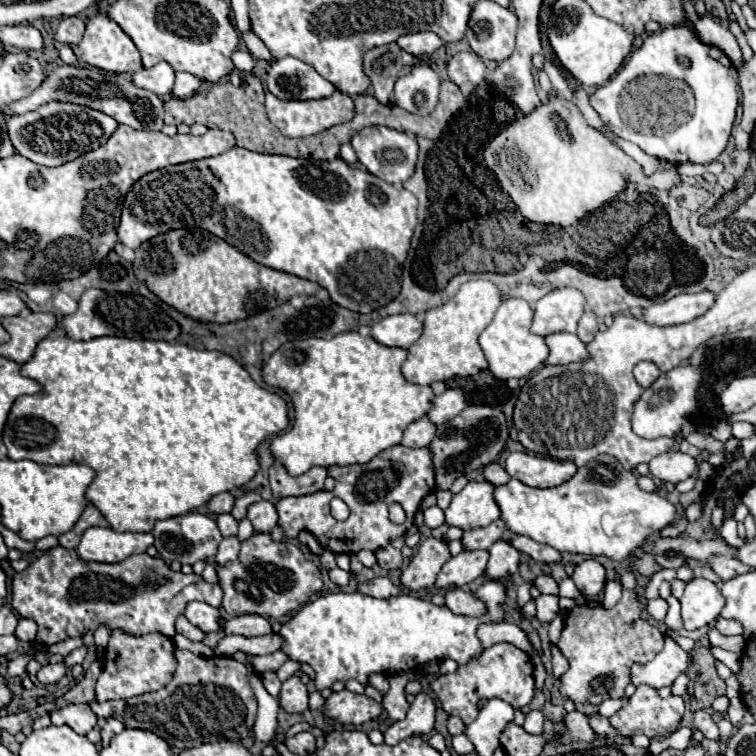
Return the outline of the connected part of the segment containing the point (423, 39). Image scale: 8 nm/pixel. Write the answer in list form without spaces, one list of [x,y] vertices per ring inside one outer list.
[[[425,31],[425,33],[403,35],[397,39],[397,45],[411,55],[433,55],[443,45],[443,41],[435,33]]]

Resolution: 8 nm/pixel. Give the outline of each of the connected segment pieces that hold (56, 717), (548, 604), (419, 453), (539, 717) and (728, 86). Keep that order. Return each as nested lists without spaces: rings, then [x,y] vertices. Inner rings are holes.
[[[67,705],[67,707],[51,713],[51,723],[69,725],[75,733],[87,735],[97,725],[97,717],[95,717],[95,713],[91,713],[89,705]]]
[[[541,595],[535,599],[537,603],[537,619],[543,623],[551,623],[559,613],[559,597],[555,595]]]
[[[403,445],[389,447],[381,451],[375,459],[365,465],[347,465],[347,467],[329,467],[329,475],[335,479],[333,491],[317,491],[303,497],[285,497],[277,501],[279,525],[285,529],[287,537],[297,537],[299,531],[307,529],[313,533],[319,543],[333,553],[357,553],[359,549],[379,549],[385,547],[391,539],[399,537],[413,525],[413,517],[419,509],[423,497],[435,489],[435,467],[431,463],[431,449],[411,449]],[[333,497],[339,497],[347,503],[351,515],[345,521],[337,521],[331,515],[329,503]],[[399,503],[407,515],[405,523],[395,525],[387,519],[389,505]]]
[[[535,709],[535,711],[529,711],[525,715],[525,725],[523,729],[527,733],[533,733],[533,735],[541,735],[543,733],[543,725],[545,725],[545,717],[543,717],[543,711]]]
[[[667,27],[667,29],[661,29],[659,33],[651,33],[651,35],[647,35],[647,37],[643,39],[643,45],[641,45],[639,49],[635,49],[635,51],[629,55],[627,63],[619,69],[619,73],[615,73],[605,85],[601,85],[601,87],[591,95],[591,105],[593,105],[593,109],[599,113],[599,117],[601,117],[603,123],[609,127],[611,133],[615,133],[615,135],[619,135],[621,139],[627,139],[627,141],[639,145],[647,155],[657,157],[657,159],[665,159],[665,161],[669,161],[669,163],[673,163],[673,165],[683,165],[683,163],[701,163],[701,165],[705,165],[705,163],[713,163],[713,161],[725,151],[725,147],[727,147],[727,141],[729,141],[729,135],[731,135],[731,127],[733,127],[733,121],[735,121],[736,110],[741,97],[740,89],[737,87],[739,87],[737,71],[735,71],[733,63],[729,61],[729,57],[723,55],[723,51],[719,51],[717,47],[711,47],[711,45],[701,43],[701,41],[697,39],[697,35],[695,35],[689,27]],[[625,95],[627,95],[627,99],[635,97],[635,101],[637,101],[637,97],[639,97],[639,105],[633,105],[633,107],[623,105],[623,103],[627,101]]]

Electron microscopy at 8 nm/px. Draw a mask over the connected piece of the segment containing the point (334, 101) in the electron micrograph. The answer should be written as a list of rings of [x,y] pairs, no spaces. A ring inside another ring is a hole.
[[[265,91],[265,107],[267,107],[267,115],[269,115],[271,123],[285,137],[309,137],[309,135],[325,131],[333,125],[353,119],[353,99],[341,91],[335,91],[331,97],[323,97],[323,99],[315,99],[315,101],[299,101],[299,99],[283,101],[283,99],[277,99],[275,95],[271,95],[271,91]]]

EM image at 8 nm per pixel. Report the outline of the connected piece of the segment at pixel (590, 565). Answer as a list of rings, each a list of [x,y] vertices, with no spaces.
[[[585,559],[581,563],[575,565],[575,573],[573,573],[573,581],[577,585],[577,589],[585,595],[585,597],[595,597],[603,591],[605,587],[605,567],[595,561],[595,559]]]

